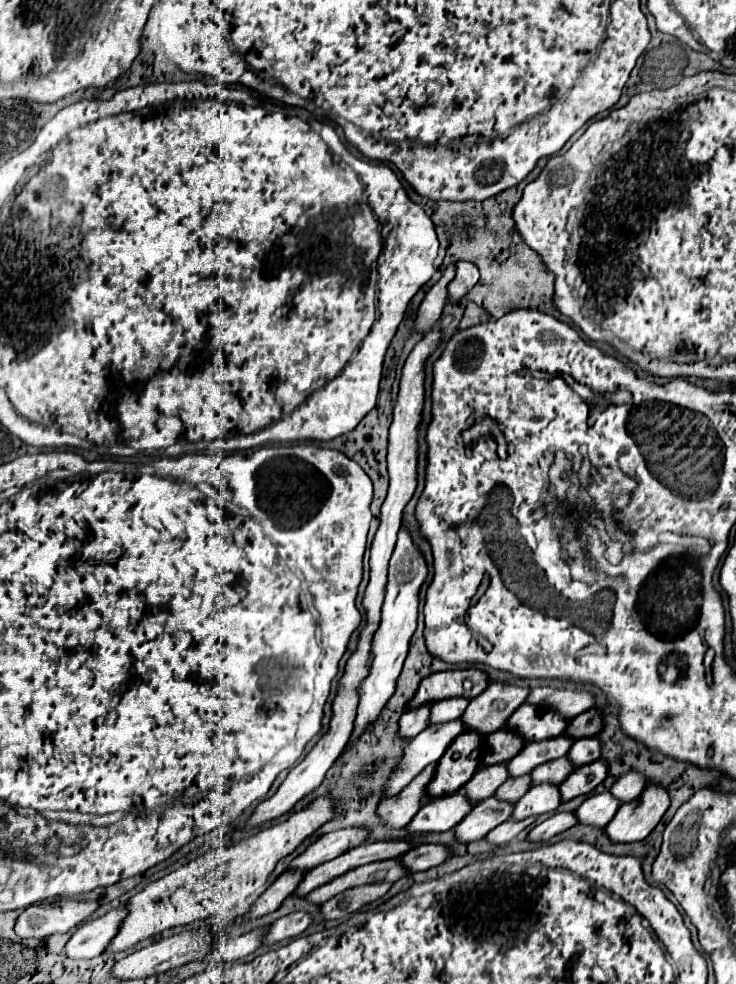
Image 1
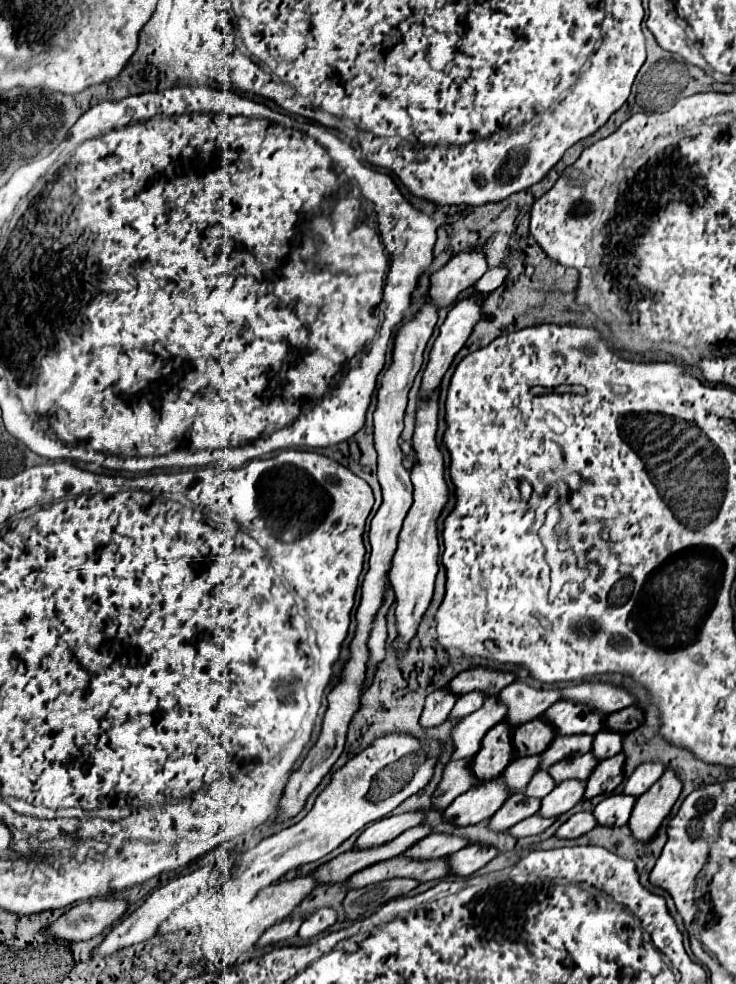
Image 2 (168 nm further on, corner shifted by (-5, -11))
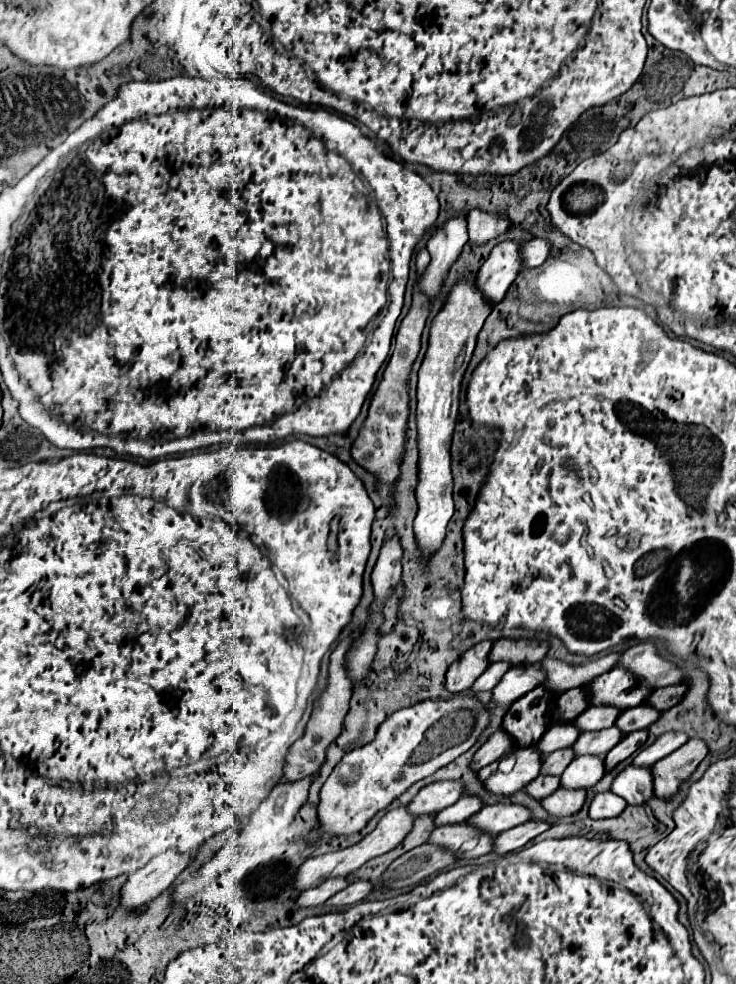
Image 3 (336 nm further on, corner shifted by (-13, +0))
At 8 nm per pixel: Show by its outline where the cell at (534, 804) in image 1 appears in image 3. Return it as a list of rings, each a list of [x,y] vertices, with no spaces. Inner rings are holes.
[[[603,755],[575,757],[561,775],[561,789],[589,789],[605,775]]]

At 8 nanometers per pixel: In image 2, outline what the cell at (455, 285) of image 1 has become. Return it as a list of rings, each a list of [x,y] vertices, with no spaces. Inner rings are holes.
[[[505,266],[489,268],[489,270],[483,274],[483,278],[475,284],[475,290],[481,292],[481,294],[489,294],[489,292],[497,290],[497,288],[505,282],[507,274],[509,274],[509,268],[505,268]]]

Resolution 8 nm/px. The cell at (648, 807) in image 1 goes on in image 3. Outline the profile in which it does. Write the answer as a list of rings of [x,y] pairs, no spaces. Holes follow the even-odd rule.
[[[689,739],[677,751],[657,761],[651,767],[655,797],[673,797],[679,791],[679,785],[697,769],[705,755],[707,745],[699,739]]]

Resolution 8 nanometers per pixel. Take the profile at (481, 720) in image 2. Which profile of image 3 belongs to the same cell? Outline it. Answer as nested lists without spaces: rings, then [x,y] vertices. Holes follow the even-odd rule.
[[[539,663],[509,669],[503,675],[503,679],[493,687],[491,701],[495,705],[511,705],[519,697],[523,697],[525,693],[535,689],[539,685],[539,681],[543,681],[543,673],[539,673],[539,669],[541,669]]]

